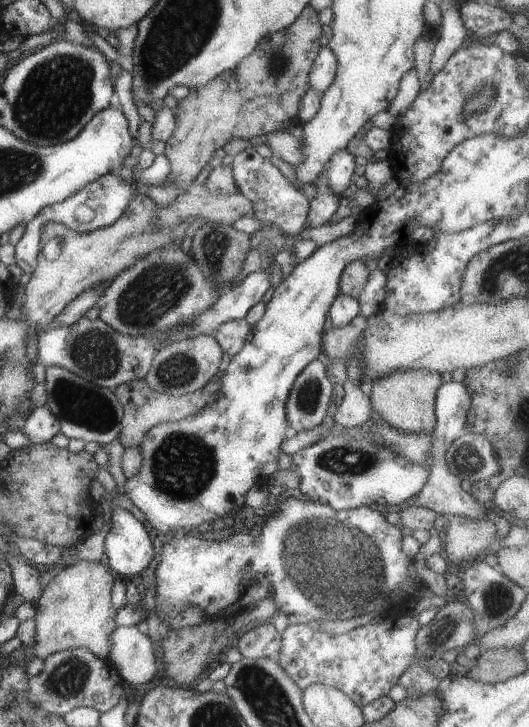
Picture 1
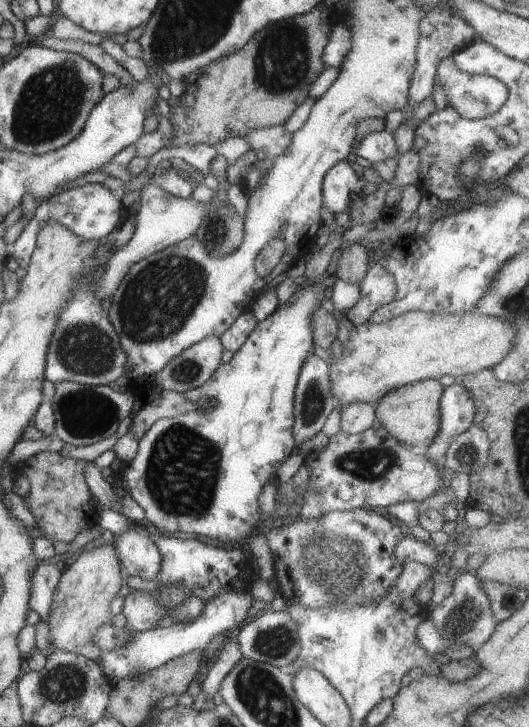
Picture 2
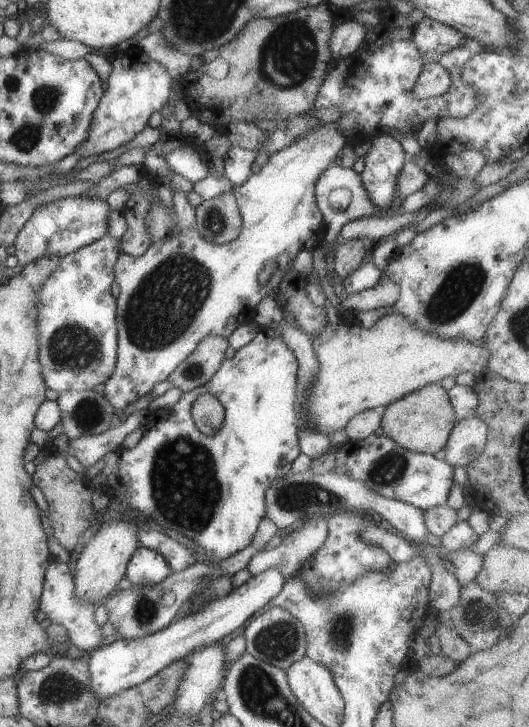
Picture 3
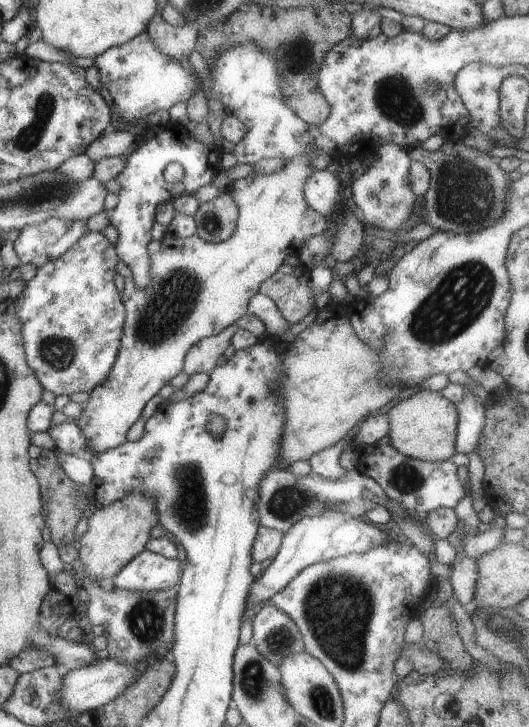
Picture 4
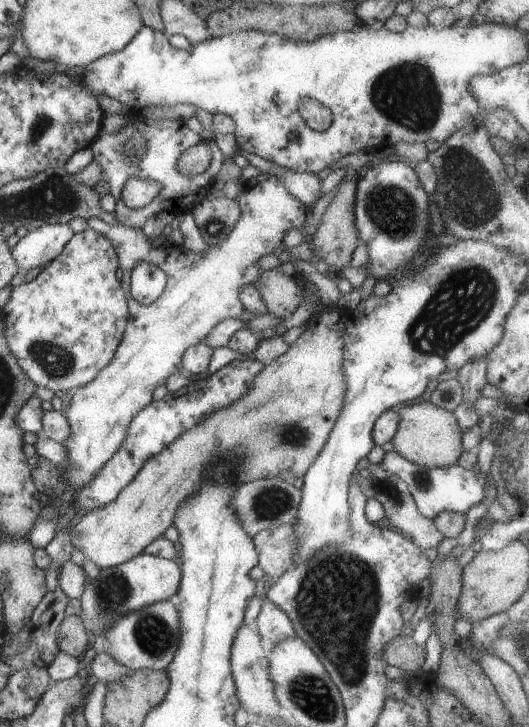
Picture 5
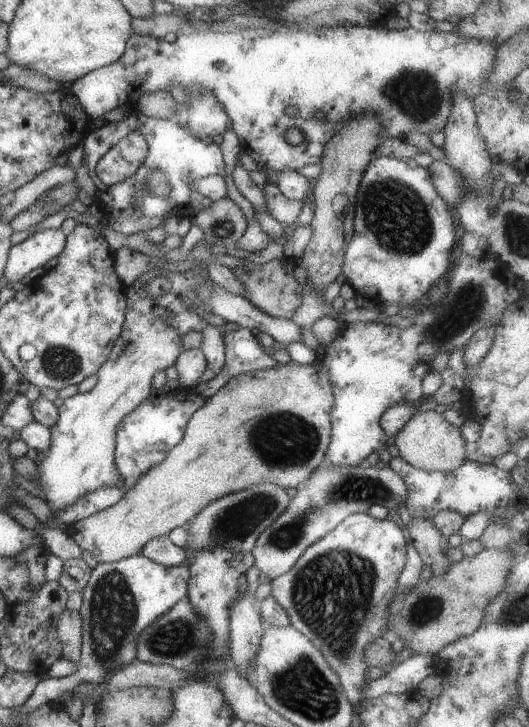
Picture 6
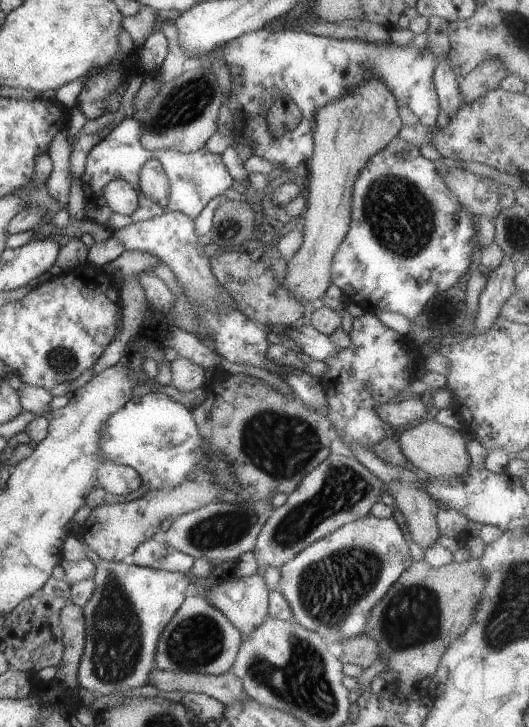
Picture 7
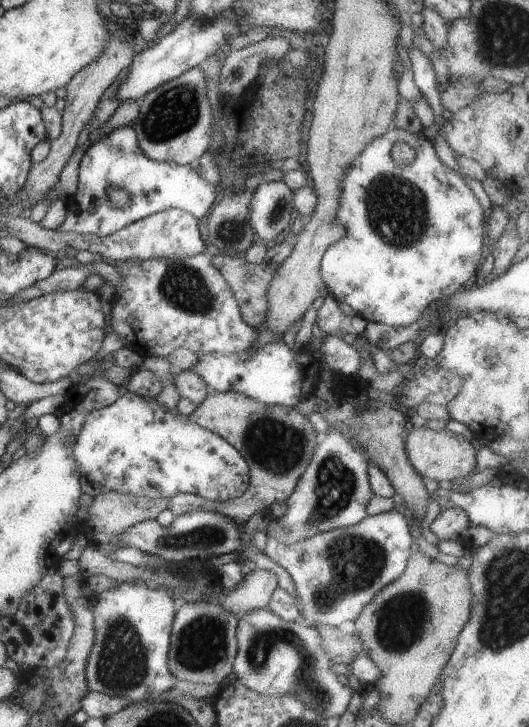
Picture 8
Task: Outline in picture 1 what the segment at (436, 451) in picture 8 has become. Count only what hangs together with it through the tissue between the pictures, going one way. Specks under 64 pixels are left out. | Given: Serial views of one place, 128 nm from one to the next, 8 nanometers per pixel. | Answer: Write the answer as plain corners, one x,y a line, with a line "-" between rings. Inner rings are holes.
422,367
417,369
398,369
388,373
386,376
372,379
372,389
370,390
370,400
373,410
376,411
382,421
390,426
407,433
421,433
433,431
437,418
435,417
435,400
438,387
442,384
440,373
430,372

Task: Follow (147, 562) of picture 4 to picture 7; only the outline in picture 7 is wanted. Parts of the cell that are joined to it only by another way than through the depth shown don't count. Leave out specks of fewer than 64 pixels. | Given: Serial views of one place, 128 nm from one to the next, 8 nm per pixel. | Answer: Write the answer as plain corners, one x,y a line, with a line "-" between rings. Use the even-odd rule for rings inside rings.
95,552
87,556
96,565
95,589
83,607
85,647
77,670
79,686
98,695
128,693
149,684
149,672
155,668
155,654
160,633
171,621
184,599
191,593
188,574
135,564
115,563
101,559

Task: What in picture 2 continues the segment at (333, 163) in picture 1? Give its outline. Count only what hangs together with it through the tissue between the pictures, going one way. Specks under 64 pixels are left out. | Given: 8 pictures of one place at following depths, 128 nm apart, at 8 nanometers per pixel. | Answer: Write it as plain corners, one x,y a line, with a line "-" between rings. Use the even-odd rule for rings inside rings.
346,160
337,162
323,178
323,204
334,214
346,212
357,197
365,196
371,189
368,182
360,175
356,175
350,163

